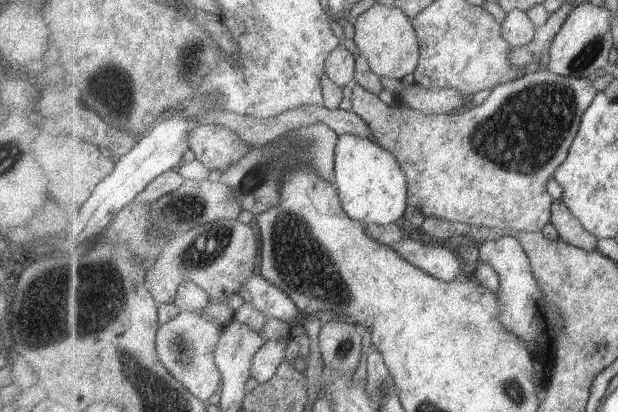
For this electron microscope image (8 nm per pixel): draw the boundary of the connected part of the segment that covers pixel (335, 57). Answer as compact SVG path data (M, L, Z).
M345 41L340 44L326 59L325 74L337 86L344 88L348 84L355 83L354 68L356 68L356 58L354 58L355 49Z

